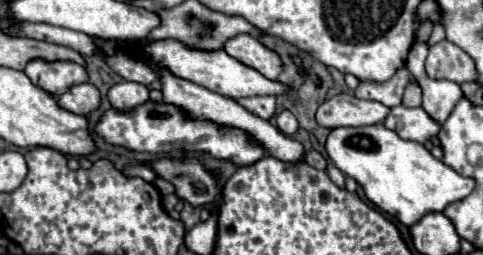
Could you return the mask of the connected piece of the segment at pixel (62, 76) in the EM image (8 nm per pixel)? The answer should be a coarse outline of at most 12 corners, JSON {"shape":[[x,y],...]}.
{"shape":[[31,60],[29,80],[59,96],[89,82],[83,66],[73,62]]}

